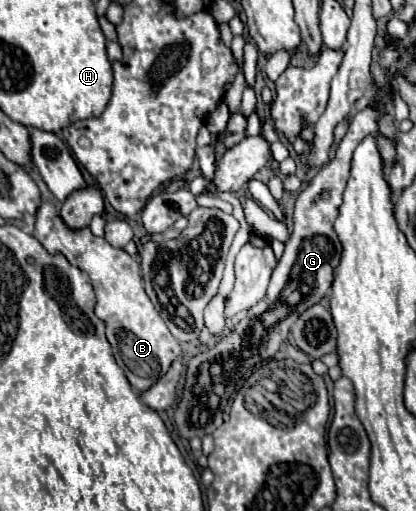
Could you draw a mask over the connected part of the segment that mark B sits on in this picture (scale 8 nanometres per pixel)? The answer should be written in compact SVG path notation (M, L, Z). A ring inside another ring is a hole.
M52 200L40 202L40 208L36 210L34 236L48 252L64 254L70 264L88 274L90 284L96 292L94 312L106 324L106 338L112 346L118 366L124 370L132 388L136 388L138 392L148 390L158 380L158 374L166 374L166 370L182 354L182 350L166 328L164 320L158 316L148 294L144 292L138 262L122 248L112 248L104 238L94 236L90 228L68 228Z

